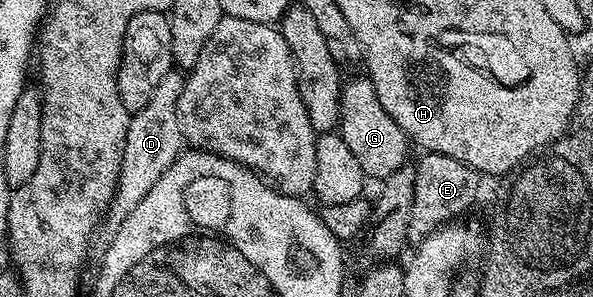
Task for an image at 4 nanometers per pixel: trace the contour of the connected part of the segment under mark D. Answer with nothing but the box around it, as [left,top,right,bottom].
[100,69,184,241]

